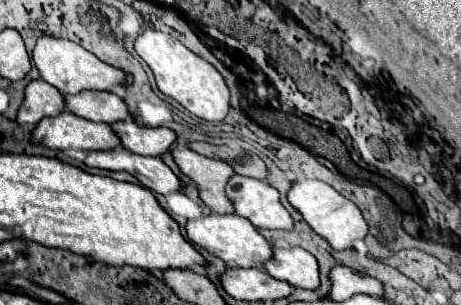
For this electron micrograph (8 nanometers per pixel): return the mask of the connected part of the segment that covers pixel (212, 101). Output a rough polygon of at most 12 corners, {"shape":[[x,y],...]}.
{"shape":[[146,29],[134,43],[158,89],[206,121],[230,111],[214,65],[176,37]]}

